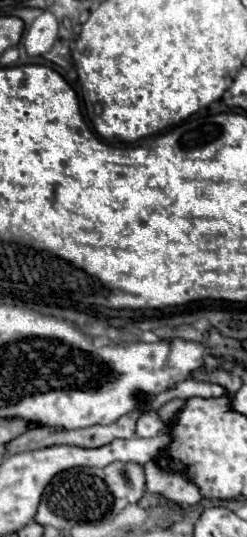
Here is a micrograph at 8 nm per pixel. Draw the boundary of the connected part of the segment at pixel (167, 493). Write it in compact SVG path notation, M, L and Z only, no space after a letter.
M156 460L148 462L150 465L144 467L144 473L148 478L148 492L164 496L172 504L178 504L180 508L194 506L202 500L196 484L182 476L180 472L164 472Z

